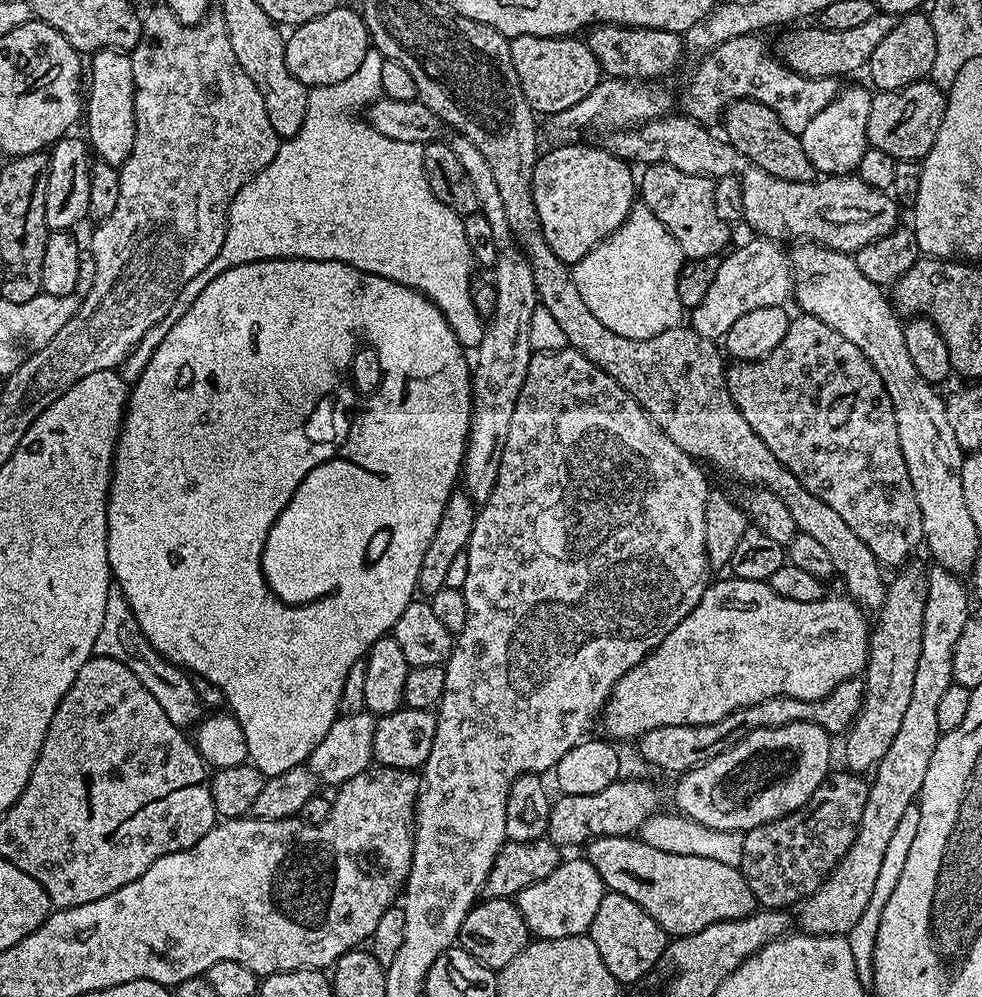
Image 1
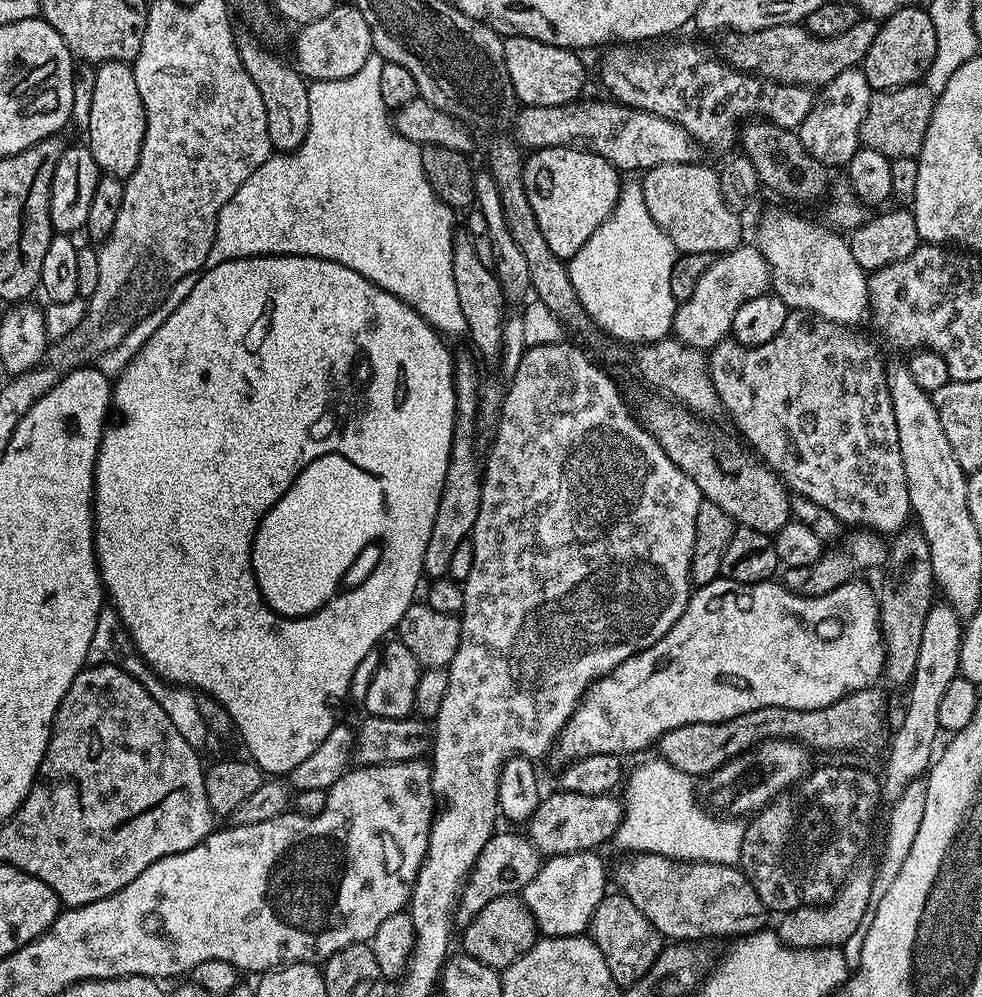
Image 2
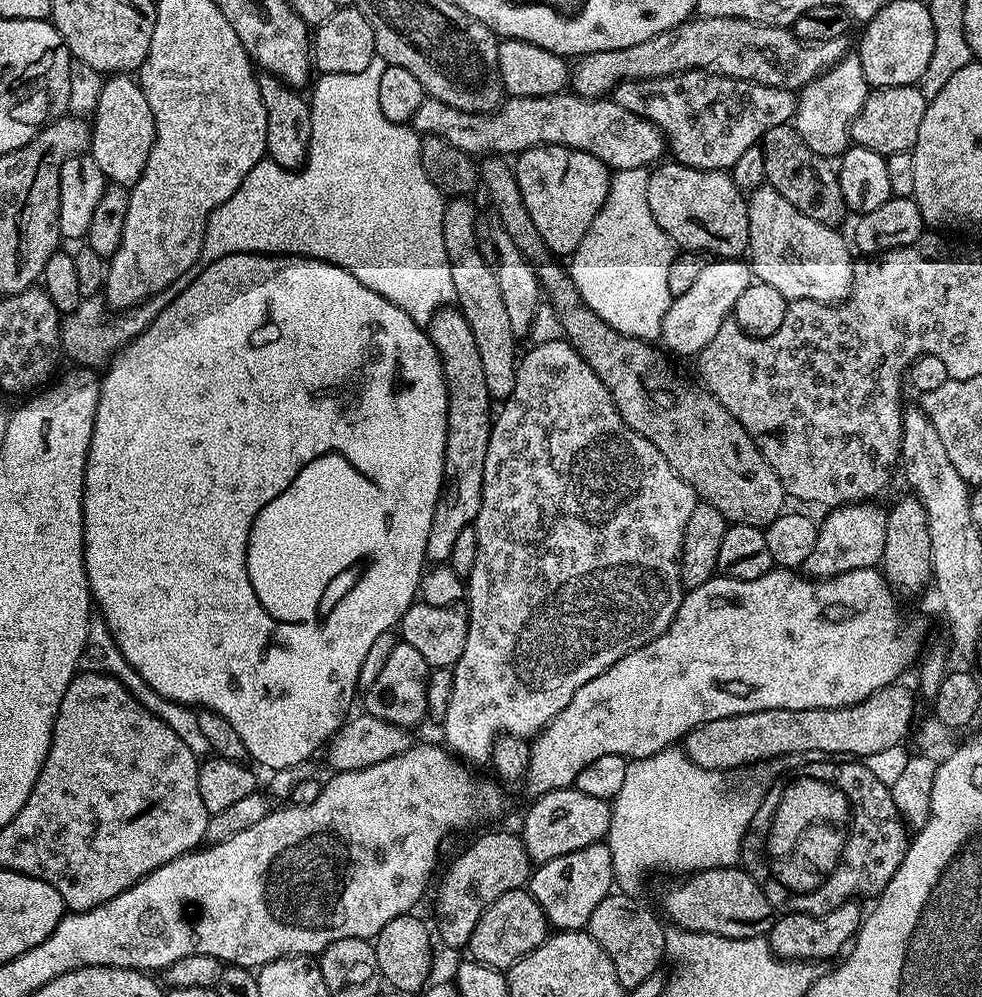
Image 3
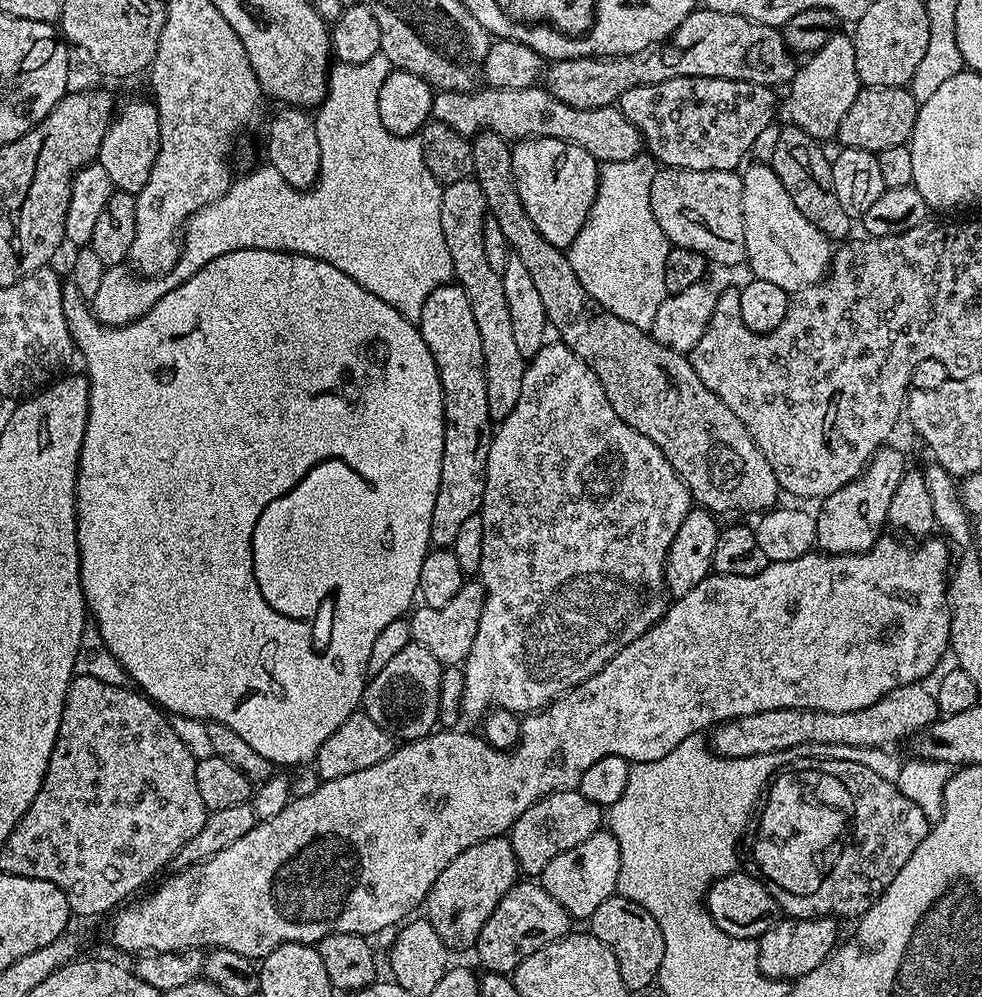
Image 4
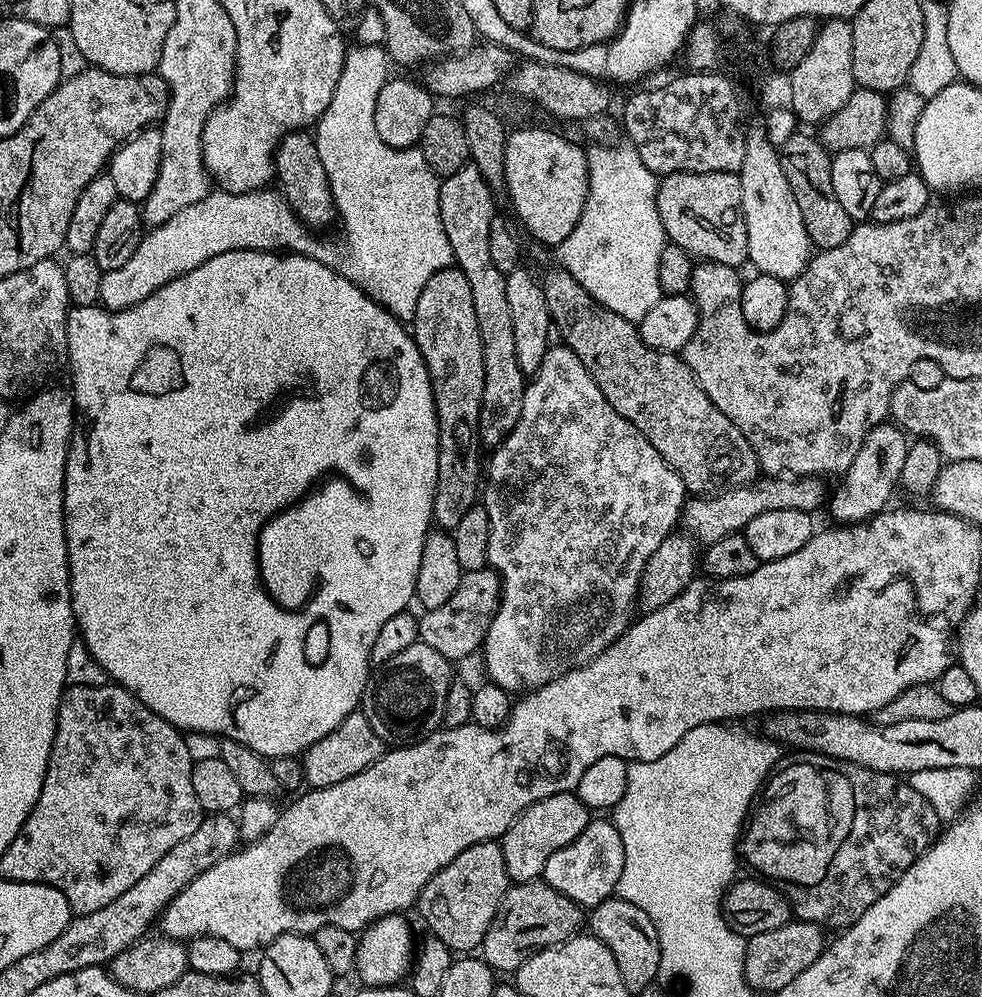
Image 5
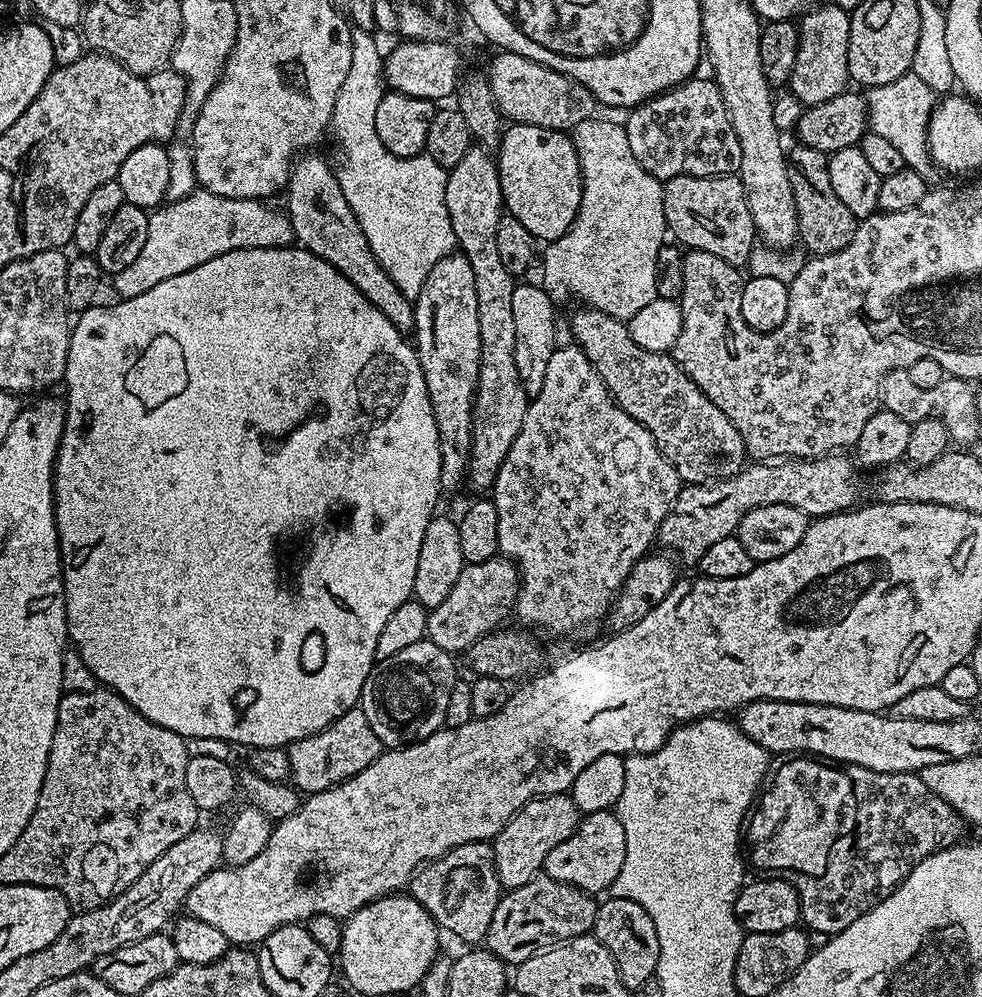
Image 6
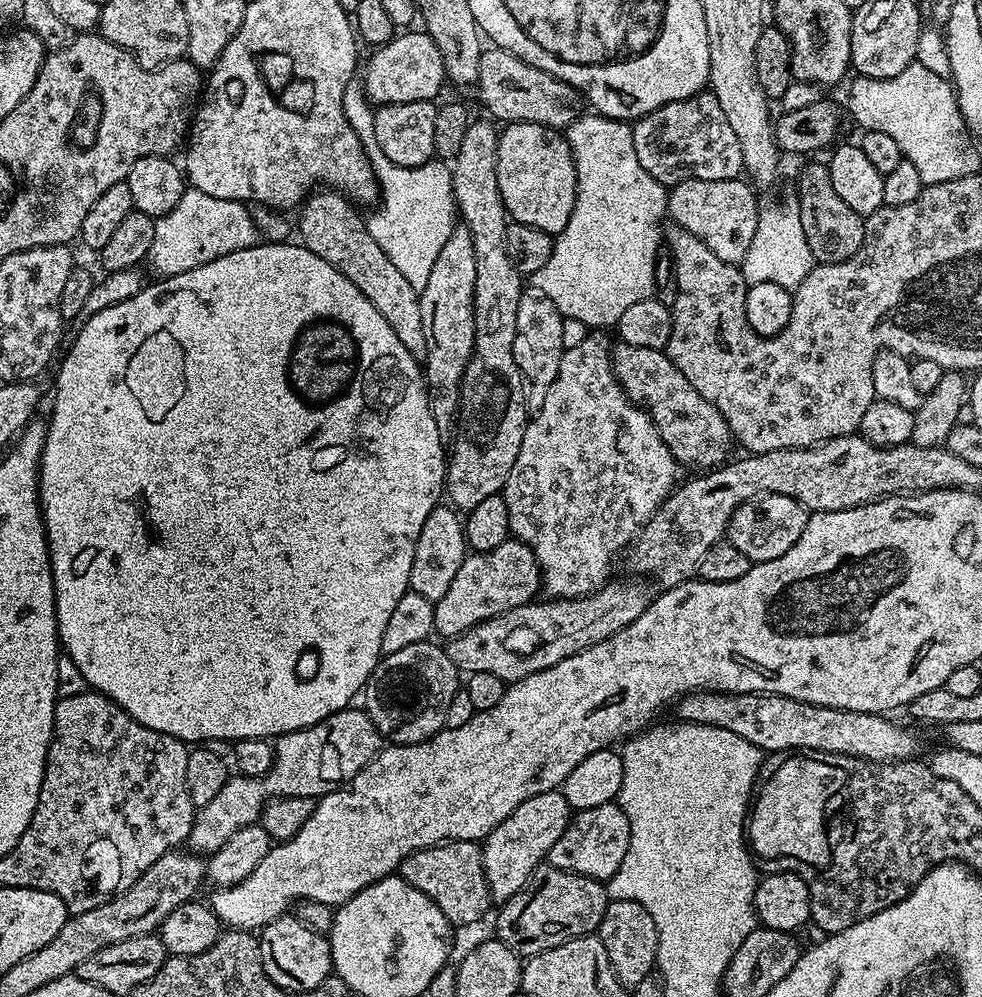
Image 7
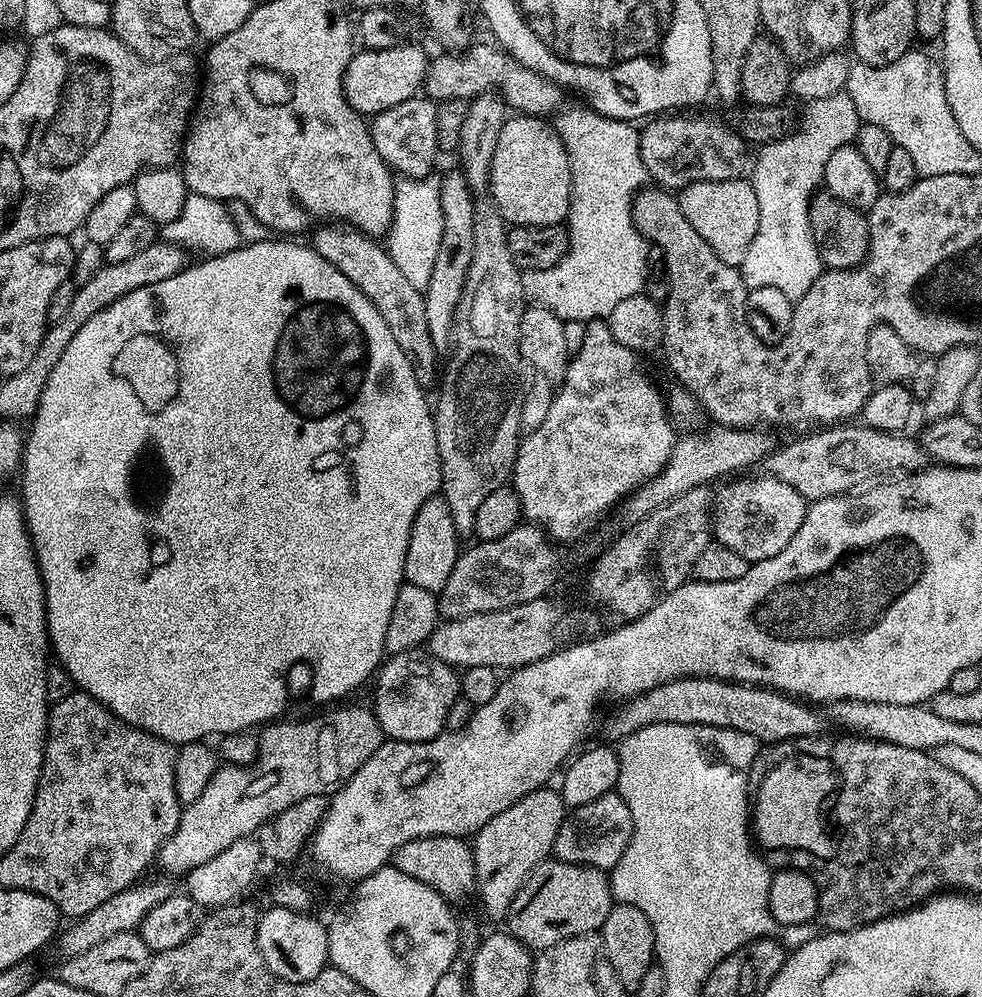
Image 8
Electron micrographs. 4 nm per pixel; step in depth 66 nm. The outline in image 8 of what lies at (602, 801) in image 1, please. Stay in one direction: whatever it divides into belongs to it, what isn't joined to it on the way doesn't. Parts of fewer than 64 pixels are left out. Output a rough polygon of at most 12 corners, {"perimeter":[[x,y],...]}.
{"perimeter":[[559,791],[518,798],[475,833],[476,896],[507,917],[549,859]]}

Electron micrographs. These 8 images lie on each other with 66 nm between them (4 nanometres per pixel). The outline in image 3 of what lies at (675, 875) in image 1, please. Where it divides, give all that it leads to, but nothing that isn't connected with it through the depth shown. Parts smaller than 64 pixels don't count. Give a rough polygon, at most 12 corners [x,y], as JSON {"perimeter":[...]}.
{"perimeter":[[743,867],[689,875],[664,896],[679,927],[767,937],[774,909]]}

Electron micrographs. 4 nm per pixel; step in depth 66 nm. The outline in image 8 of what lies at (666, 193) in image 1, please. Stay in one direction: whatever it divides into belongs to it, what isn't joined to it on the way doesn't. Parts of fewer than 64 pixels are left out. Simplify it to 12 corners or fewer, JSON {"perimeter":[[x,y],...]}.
{"perimeter":[[744,178],[679,189],[682,214],[726,266],[758,234],[758,194]]}

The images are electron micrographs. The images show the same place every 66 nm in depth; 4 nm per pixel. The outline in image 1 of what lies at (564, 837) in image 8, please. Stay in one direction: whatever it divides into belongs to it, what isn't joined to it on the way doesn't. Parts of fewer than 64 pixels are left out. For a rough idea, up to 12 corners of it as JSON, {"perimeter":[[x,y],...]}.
{"perimeter":[[586,858],[517,892],[542,940],[585,935],[606,889]]}

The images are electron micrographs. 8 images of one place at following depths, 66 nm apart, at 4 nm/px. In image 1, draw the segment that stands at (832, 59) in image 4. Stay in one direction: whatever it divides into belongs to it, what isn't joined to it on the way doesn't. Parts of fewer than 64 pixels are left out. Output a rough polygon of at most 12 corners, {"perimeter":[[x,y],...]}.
{"perimeter":[[841,87],[798,133],[817,173],[855,173],[873,93]]}

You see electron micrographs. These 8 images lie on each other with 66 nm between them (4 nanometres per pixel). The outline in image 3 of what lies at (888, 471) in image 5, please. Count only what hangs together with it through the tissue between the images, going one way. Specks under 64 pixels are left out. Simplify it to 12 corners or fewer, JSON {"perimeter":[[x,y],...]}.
{"perimeter":[[842,504],[818,524],[803,575],[877,567],[887,511]]}

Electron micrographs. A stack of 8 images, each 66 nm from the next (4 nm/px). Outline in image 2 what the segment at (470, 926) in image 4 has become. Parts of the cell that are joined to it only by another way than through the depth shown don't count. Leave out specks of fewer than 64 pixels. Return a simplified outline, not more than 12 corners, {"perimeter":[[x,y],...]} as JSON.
{"perimeter":[[523,831],[482,846],[454,917],[469,924],[494,898],[523,893],[542,853]]}

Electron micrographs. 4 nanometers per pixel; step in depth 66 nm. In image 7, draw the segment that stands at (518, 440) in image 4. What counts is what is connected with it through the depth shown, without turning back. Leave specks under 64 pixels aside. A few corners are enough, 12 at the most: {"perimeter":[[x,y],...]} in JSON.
{"perimeter":[[565,347],[502,489],[543,595],[591,596],[678,465]]}

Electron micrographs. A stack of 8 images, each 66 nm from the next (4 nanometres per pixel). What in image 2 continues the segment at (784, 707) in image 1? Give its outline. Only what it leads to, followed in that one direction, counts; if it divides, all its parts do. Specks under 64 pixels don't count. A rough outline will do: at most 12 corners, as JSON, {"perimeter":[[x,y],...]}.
{"perimeter":[[884,696],[818,710],[766,706],[662,734],[658,756],[707,778],[763,740],[848,752],[874,739]]}

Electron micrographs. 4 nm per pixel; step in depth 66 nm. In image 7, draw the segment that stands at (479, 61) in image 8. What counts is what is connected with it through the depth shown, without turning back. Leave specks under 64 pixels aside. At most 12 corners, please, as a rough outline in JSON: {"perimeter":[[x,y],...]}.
{"perimeter":[[483,49],[474,92],[487,115],[567,130],[582,115],[574,86]]}

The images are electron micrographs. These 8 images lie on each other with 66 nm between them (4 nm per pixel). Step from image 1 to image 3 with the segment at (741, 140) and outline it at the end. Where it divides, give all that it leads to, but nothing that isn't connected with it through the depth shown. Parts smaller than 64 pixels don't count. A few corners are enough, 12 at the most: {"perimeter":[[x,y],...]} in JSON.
{"perimeter":[[791,123],[769,128],[764,179],[806,218],[849,210],[833,161]]}

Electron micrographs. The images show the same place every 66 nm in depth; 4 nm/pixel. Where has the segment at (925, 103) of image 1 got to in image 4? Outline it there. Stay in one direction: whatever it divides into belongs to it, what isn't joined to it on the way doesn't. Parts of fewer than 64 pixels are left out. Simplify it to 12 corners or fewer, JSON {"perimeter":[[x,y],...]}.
{"perimeter":[[861,87],[835,139],[878,153],[912,138],[907,87]]}

